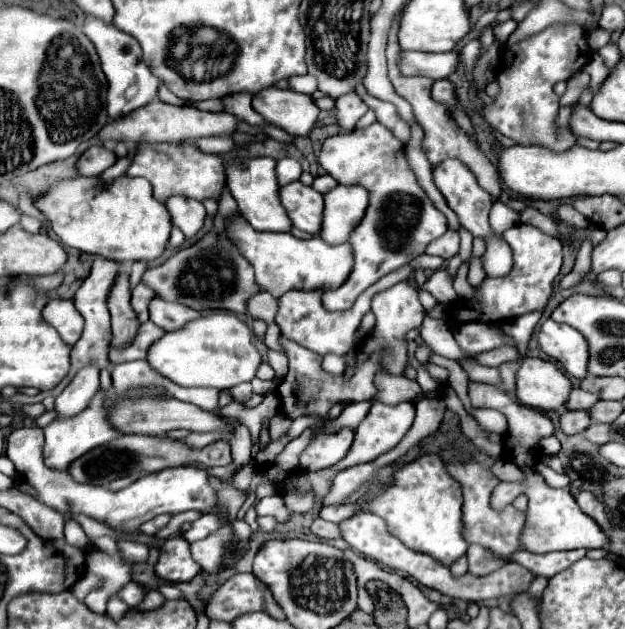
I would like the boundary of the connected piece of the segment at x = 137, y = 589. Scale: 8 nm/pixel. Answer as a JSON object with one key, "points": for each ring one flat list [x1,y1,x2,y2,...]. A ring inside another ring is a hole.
{"points":[[129,581,129,583,121,589,119,595,121,595,123,601,129,603,129,607,137,607,137,605,143,601,143,597,145,597,143,587,145,587,145,585,141,585,141,583,137,583,137,581]]}

